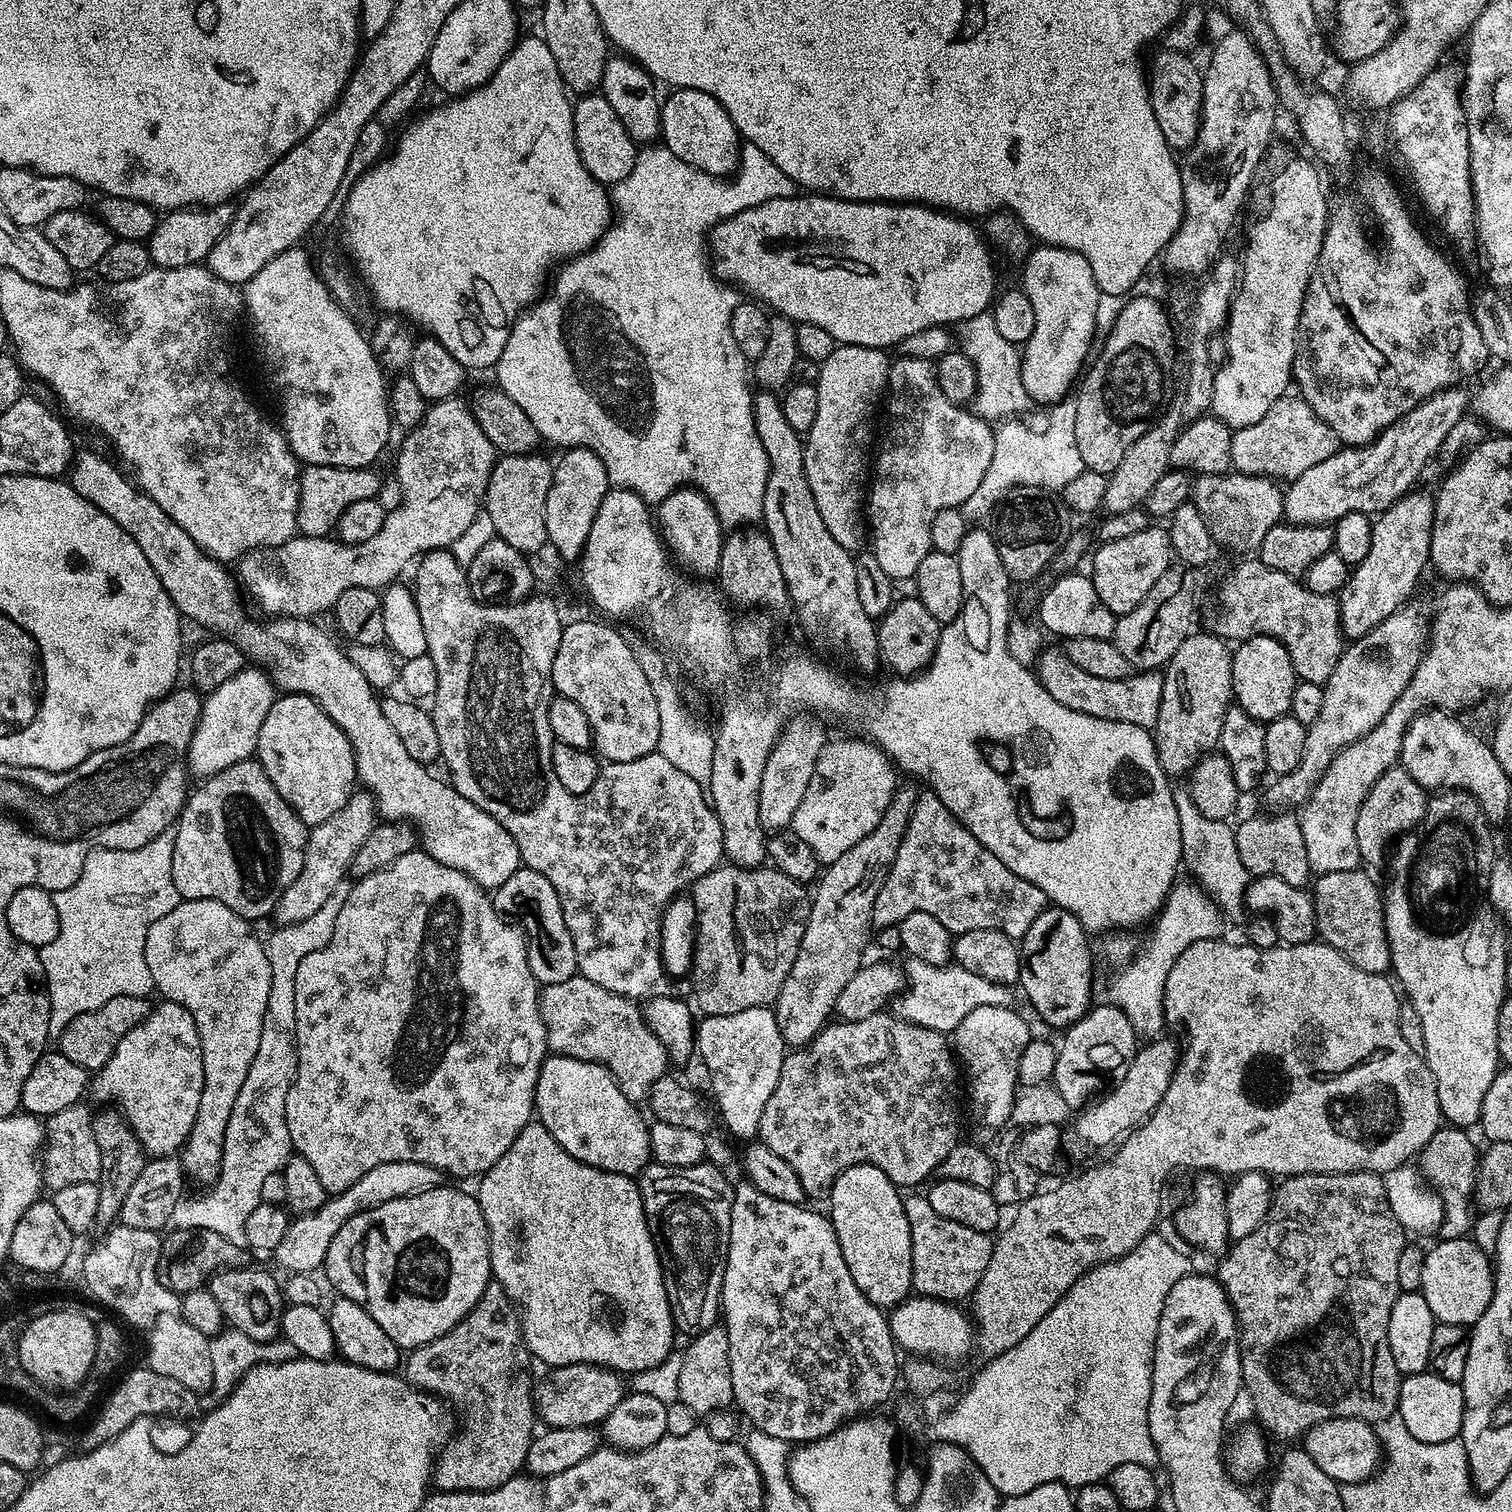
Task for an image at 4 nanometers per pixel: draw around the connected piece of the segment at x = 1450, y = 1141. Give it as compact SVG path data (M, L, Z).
M1441 1126L1426 1142L1423 1152L1418 1157L1418 1168L1424 1179L1435 1189L1444 1204L1444 1223L1439 1235L1446 1240L1458 1240L1469 1235L1474 1213L1474 1193L1476 1190L1476 1166L1478 1147L1468 1137L1465 1129L1455 1126Z

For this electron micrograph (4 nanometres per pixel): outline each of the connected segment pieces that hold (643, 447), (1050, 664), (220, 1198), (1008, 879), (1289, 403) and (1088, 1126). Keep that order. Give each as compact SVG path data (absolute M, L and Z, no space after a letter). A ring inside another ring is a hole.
M745 143L743 147L741 147L739 167L737 167L731 178L721 178L706 174L702 170L698 170L692 164L682 162L682 158L678 158L678 154L674 154L670 149L663 146L641 147L636 154L636 165L634 166L634 170L630 170L630 174L626 177L623 184L615 185L615 187L611 189L610 195L613 205L618 209L618 215L615 217L612 227L605 232L601 240L596 241L596 246L590 249L589 252L584 252L581 256L561 263L547 291L541 295L540 299L537 300L535 304L523 309L514 323L512 323L512 328L508 331L508 337L506 338L506 346L500 349L500 357L494 366L494 373L496 372L497 380L495 380L495 383L498 385L500 391L506 393L510 398L514 398L514 402L518 402L518 406L522 406L522 410L526 410L526 418L530 418L530 422L534 422L534 426L538 430L541 441L547 442L547 440L549 440L552 444L561 444L561 449L564 450L570 448L591 448L593 452L598 453L602 458L602 466L606 466L609 485L618 488L629 488L634 494L638 494L642 497L645 504L649 506L659 506L674 489L691 486L699 488L700 491L703 492L704 497L712 503L713 508L715 508L718 514L720 523L725 529L736 530L741 526L755 525L764 514L764 491L766 490L766 484L768 482L769 467L768 455L762 446L762 442L758 438L756 427L754 426L754 414L752 413L752 397L754 392L753 389L748 389L748 384L750 385L750 362L744 357L742 350L738 350L738 342L734 342L734 334L730 334L732 310L742 303L742 296L733 285L713 275L714 268L710 263L709 253L706 251L706 234L711 233L712 229L715 228L721 220L725 220L731 216L737 216L742 210L753 208L762 202L773 200L779 196L794 196L797 195L797 192L798 185L793 182L789 176L782 174L782 170L778 170L778 166L774 166L774 162L770 162L770 158L766 158L766 154L762 154L762 150L758 150L758 146L754 146L750 143Z
M1060 646L1045 647L1034 665L1034 671L1050 698L1062 702L1062 706L1070 706L1070 710L1078 710L1078 714L1090 714L1094 718L1130 722L1134 726L1155 729L1164 689L1164 677L1159 671L1140 670L1124 680L1096 678L1086 674L1086 670L1081 670L1079 666L1074 666L1074 662L1066 658L1064 649Z
M280 926L273 927L268 932L268 940L266 936L263 946L266 958L270 962L270 998L266 1002L266 1014L262 1022L262 1042L258 1042L258 1054L254 1054L254 1062L250 1062L250 1074L246 1074L246 1082L242 1082L238 1094L231 1101L231 1110L225 1117L226 1138L223 1142L223 1162L220 1164L219 1176L206 1191L203 1191L206 1193L192 1198L183 1197L172 1215L173 1225L177 1229L212 1230L240 1247L245 1245L246 1220L254 1207L262 1202L261 1190L264 1179L268 1174L281 1171L294 1152L290 1130L286 1126L286 1094L296 1081L298 1050L294 1004L280 1004Z
M924 790L924 792L921 791L916 797L914 814L908 819L906 834L898 846L896 857L890 866L886 882L882 882L882 890L878 890L878 898L874 898L872 928L879 930L886 927L894 927L901 924L906 918L910 918L910 914L925 912L934 918L938 918L938 922L942 922L942 926L946 926L946 930L953 934L969 932L970 930L986 930L987 928L993 928L1007 936L1019 938L1026 934L1026 930L1030 930L1030 922L1034 922L1034 918L1038 918L1038 914L1042 914L1042 910L1049 907L1049 904L1050 901L1046 898L1046 894L1042 894L1042 890L1038 890L1038 886L1026 882L1026 878L1018 878L1018 874L1014 874L1014 870L1002 866L1002 862L998 862L998 858L994 858L994 854L990 854L990 850L986 850L986 846L982 846L982 842L978 842L978 838L974 838L974 834L970 834L970 830L963 822L958 818L954 818L950 814L950 810L946 810L946 806L931 790Z
M1285 394L1258 422L1233 431L1230 438L1232 468L1247 476L1271 476L1280 482L1297 480L1310 466L1326 462L1338 450L1336 435L1314 414L1303 395Z
M1156 1038L1145 1043L1148 1045L1145 1048L1143 1045L1137 1051L1134 1062L1130 1062L1126 1078L1122 1078L1111 1090L1105 1091L1099 1098L1093 1099L1075 1113L1076 1136L1086 1147L1104 1148L1107 1144L1115 1145L1133 1128L1143 1124L1149 1114L1160 1105L1172 1076L1176 1073L1178 1063L1178 1044L1164 1039Z

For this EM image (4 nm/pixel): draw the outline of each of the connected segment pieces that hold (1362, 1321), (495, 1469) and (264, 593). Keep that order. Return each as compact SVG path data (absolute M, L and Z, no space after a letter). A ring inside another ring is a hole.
M1310 1172L1306 1176L1289 1176L1275 1185L1268 1219L1258 1225L1246 1238L1235 1241L1219 1261L1218 1279L1228 1300L1236 1311L1236 1323L1240 1337L1240 1365L1242 1384L1246 1396L1252 1399L1252 1408L1260 1419L1261 1429L1273 1432L1280 1440L1296 1442L1321 1420L1354 1418L1373 1426L1397 1415L1400 1407L1400 1381L1398 1366L1394 1366L1394 1354L1390 1354L1390 1310L1400 1297L1398 1286L1398 1257L1406 1243L1406 1231L1391 1210L1387 1200L1384 1176L1375 1172Z
M490 1282L486 1286L482 1298L478 1298L478 1302L470 1310L470 1314L466 1314L466 1318L462 1318L462 1322L458 1322L458 1326L454 1326L446 1334L442 1334L442 1338L434 1338L434 1342L430 1342L421 1348L413 1348L407 1353L406 1359L402 1364L402 1375L404 1379L407 1380L412 1387L420 1389L421 1392L428 1392L432 1396L438 1396L441 1400L454 1406L459 1419L462 1421L458 1431L453 1435L452 1439L440 1449L436 1457L436 1463L432 1470L432 1484L435 1485L439 1491L485 1492L491 1488L497 1488L502 1482L506 1482L510 1477L517 1475L517 1473L524 1468L524 1459L530 1450L532 1437L537 1431L536 1424L538 1425L538 1417L534 1403L534 1380L533 1377L528 1377L528 1360L530 1361L530 1353L524 1341L524 1331L520 1329L520 1314L516 1310L516 1305L512 1303L511 1298L506 1294L504 1287L495 1282Z
M453 398L451 400L438 400L429 407L428 413L422 418L422 422L418 427L411 429L407 433L408 436L400 444L400 453L396 456L396 476L394 476L395 483L400 486L400 504L398 507L391 509L387 513L384 525L372 538L364 541L361 544L347 544L341 542L336 538L322 538L322 537L308 537L301 534L296 534L292 539L285 544L280 545L279 548L272 550L257 550L248 553L247 556L241 556L238 561L240 567L240 576L238 572L238 584L245 593L249 591L256 592L256 596L260 598L255 607L260 610L268 611L267 615L272 618L279 618L282 616L294 616L297 618L316 618L319 612L335 609L338 598L342 598L342 593L345 590L350 590L354 586L362 586L363 588L374 588L377 590L383 589L385 586L393 583L397 579L396 576L404 567L407 566L408 560L415 561L417 558L424 555L425 552L435 552L437 550L448 550L453 546L455 540L460 540L472 528L472 523L476 520L476 515L481 515L482 505L484 502L484 492L488 488L488 481L492 478L492 467L497 462L498 453L496 447L490 442L490 438L486 438L486 434L482 434L482 426L478 426L478 422L474 418L471 407L467 403L464 404L460 398Z

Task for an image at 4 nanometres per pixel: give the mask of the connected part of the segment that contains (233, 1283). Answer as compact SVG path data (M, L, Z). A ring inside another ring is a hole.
M255 1266L247 1268L229 1268L217 1272L211 1277L208 1289L218 1302L219 1309L224 1314L227 1325L254 1341L271 1343L276 1336L279 1337L280 1318L283 1313L284 1299L278 1280L264 1270Z

